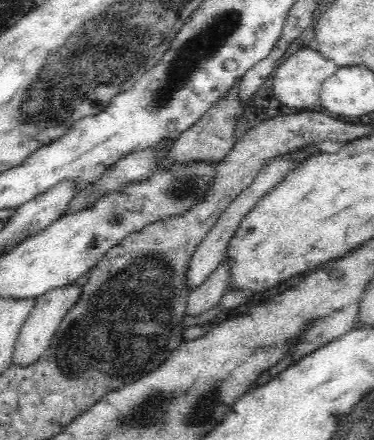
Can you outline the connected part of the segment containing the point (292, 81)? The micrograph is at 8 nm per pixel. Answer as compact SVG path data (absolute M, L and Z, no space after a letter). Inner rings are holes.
M305 47L299 52L289 56L283 63L280 63L273 72L269 89L272 90L274 98L280 104L290 106L290 108L313 109L318 105L320 98L321 84L338 70L336 63L324 58L315 49Z

